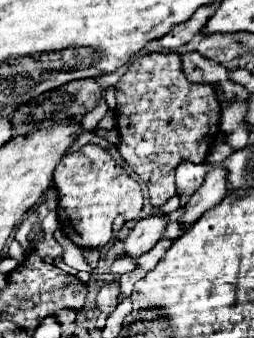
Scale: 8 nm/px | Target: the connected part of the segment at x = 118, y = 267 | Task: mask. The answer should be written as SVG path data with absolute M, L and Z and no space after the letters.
M129 255L119 257L119 259L113 263L113 267L111 267L111 275L113 275L113 279L117 279L117 277L121 277L123 273L135 269L135 263L137 263L137 259L133 259L133 257L129 257Z

